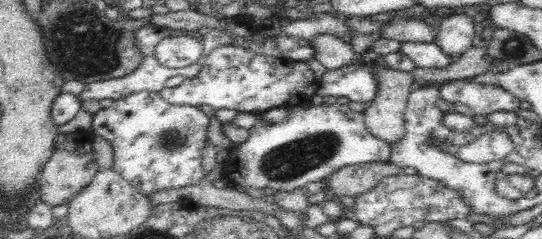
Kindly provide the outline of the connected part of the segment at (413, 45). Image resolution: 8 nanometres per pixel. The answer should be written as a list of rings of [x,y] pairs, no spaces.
[[[407,42],[401,44],[399,54],[407,55],[416,68],[447,69],[455,59],[443,53],[437,44],[423,42]]]

